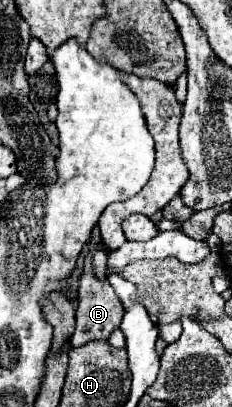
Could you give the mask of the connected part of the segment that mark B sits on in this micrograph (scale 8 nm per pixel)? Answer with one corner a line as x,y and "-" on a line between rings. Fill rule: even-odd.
86,256
84,272
80,276
80,288
78,288
78,306
76,306
76,330
70,338
70,346
78,348
84,346
90,340
108,340
108,336
120,326
124,312
118,296
114,294
112,286
102,280
94,280
94,274
90,272
90,256

